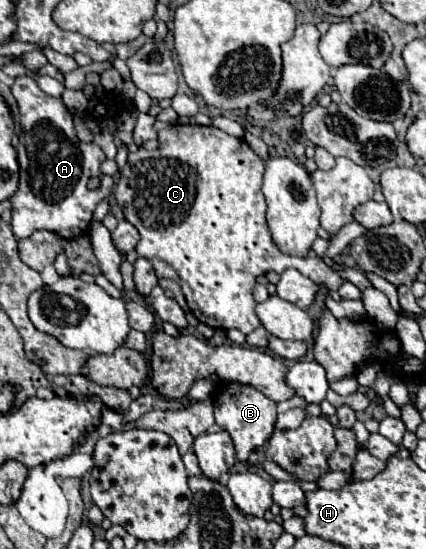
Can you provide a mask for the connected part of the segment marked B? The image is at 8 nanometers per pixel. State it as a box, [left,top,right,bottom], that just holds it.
[213,384,277,460]

